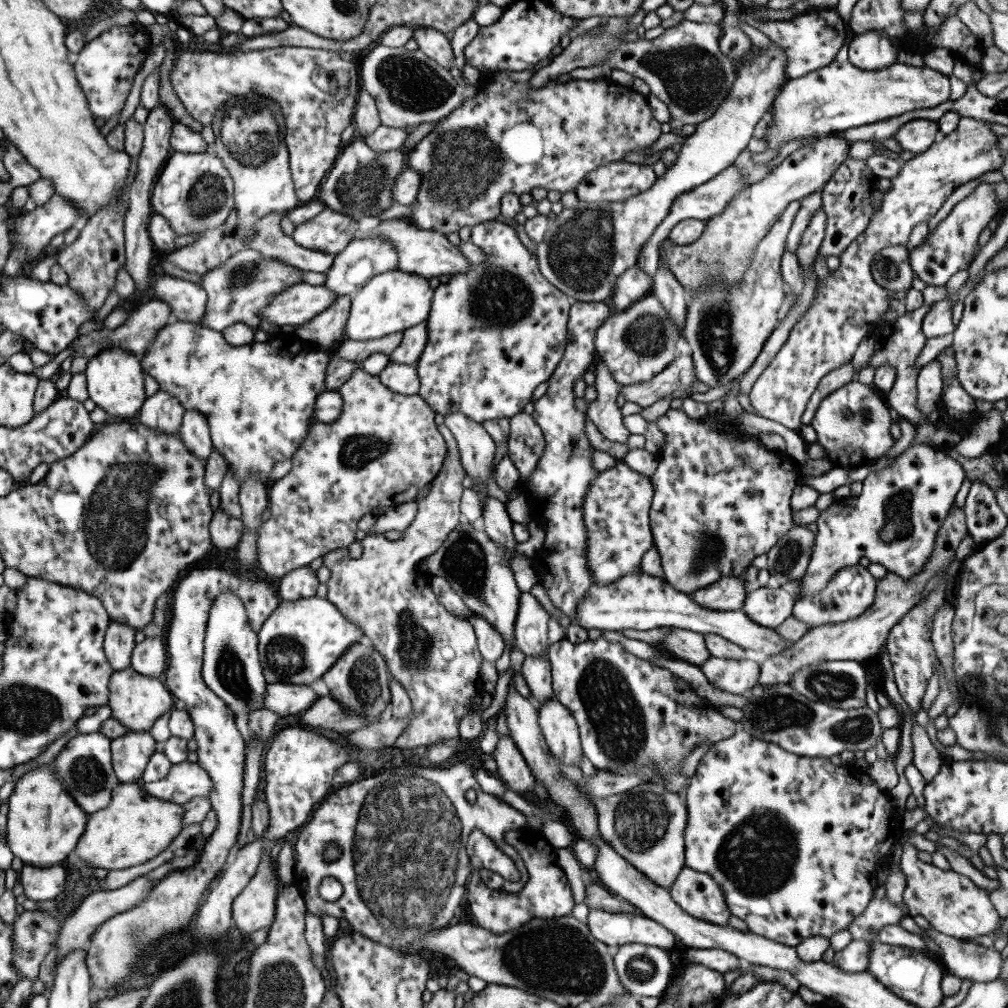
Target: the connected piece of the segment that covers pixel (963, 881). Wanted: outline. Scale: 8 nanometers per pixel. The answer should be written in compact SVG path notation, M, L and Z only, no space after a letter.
M902 842L901 844L902 852L899 860L899 869L905 875L902 899L908 908L908 916L923 916L929 923L930 928L933 928L935 932L961 941L973 941L975 937L991 935L997 929L1000 916L991 904L986 890L980 889L971 880L961 874L956 874L951 870L943 872L943 870L932 866L931 863L920 862L917 859L916 848L913 844Z

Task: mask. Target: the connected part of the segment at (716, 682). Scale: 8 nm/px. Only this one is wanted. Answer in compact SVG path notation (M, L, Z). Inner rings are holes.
M709 656L705 662L698 665L698 668L712 686L716 686L719 690L723 690L723 692L729 692L729 694L745 695L752 686L758 684L760 666L754 661L745 658L742 658L741 660L733 660L731 658Z

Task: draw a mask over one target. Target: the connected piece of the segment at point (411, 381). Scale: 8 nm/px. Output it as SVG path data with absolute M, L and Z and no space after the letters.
M388 363L377 378L393 393L418 395L419 380L414 365Z

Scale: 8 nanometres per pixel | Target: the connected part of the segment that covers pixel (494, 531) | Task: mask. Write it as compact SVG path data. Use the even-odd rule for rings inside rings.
M490 497L482 509L479 527L495 543L504 550L514 550L517 542L512 533L512 522L507 514L505 505Z

